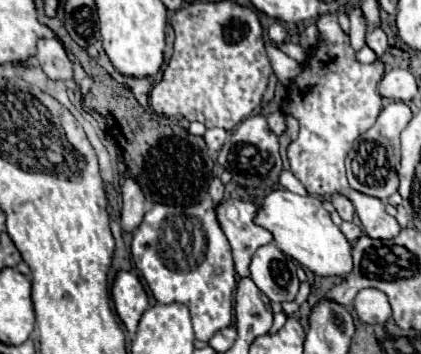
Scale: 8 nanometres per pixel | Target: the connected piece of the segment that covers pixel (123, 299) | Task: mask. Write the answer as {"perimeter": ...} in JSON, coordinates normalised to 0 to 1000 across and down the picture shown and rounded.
{"perimeter":[[[283,766],[273,782],[264,833],[268,833],[278,890],[287,895],[302,935],[316,946],[325,935],[325,912],[330,912],[340,879],[354,862],[349,828],[344,828],[330,782],[306,766]]]}

